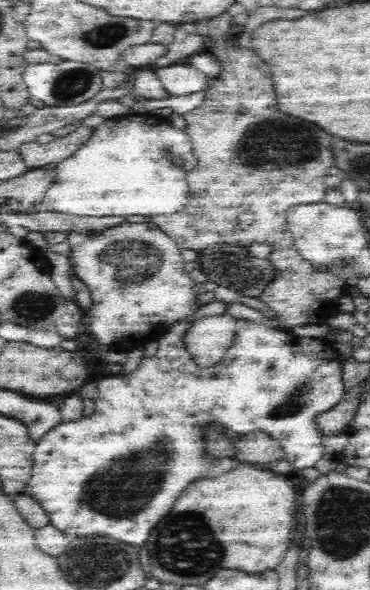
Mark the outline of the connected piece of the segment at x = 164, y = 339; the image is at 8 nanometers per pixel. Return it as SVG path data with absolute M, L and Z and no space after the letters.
M214 301L207 305L198 307L191 316L178 320L176 324L172 324L165 332L158 333L155 338L158 340L158 349L155 355L151 357L143 357L142 362L132 374L121 375L103 375L102 378L96 380L98 388L98 397L95 401L94 412L87 417L82 417L80 420L62 421L57 424L52 430L49 430L35 446L33 454L33 471L28 481L26 488L21 492L25 495L30 495L34 500L38 501L41 508L48 515L49 523L52 526L60 529L70 539L84 538L90 536L106 536L129 544L130 546L142 546L148 536L151 535L152 528L160 523L162 516L166 516L174 504L174 500L180 496L180 492L192 484L196 478L200 478L202 474L206 474L208 470L212 470L216 466L214 460L204 456L204 428L210 428L210 424L220 424L227 429L231 429L240 435L245 435L254 431L267 432L274 440L277 440L285 452L284 459L288 460L296 470L302 468L312 468L322 458L324 453L324 436L315 423L315 418L332 407L335 407L347 393L344 390L343 383L343 358L325 338L308 338L297 337L294 333L288 330L280 331L268 328L258 322L252 320L237 319L237 330L235 341L230 344L228 350L218 364L210 368L199 368L195 361L190 357L188 349L184 347L184 334L190 328L195 319L205 316L222 315L227 312L228 304L220 301Z

